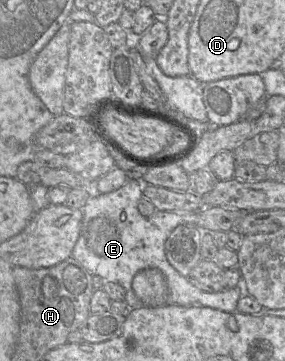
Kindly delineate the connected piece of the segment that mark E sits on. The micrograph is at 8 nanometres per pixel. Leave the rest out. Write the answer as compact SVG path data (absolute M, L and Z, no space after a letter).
M128 179L116 191L91 196L82 209L80 234L71 256L92 275L99 275L106 281L121 285L126 290L125 301L133 309L143 306L132 289L134 276L144 269L157 268L165 275L169 287L165 305L205 306L229 313L237 311L241 297L238 287L215 293L202 291L181 275L166 257L165 242L170 233L181 224L196 225L197 212L156 209L151 216L144 217L138 210L138 203L143 197L143 186L143 181Z

